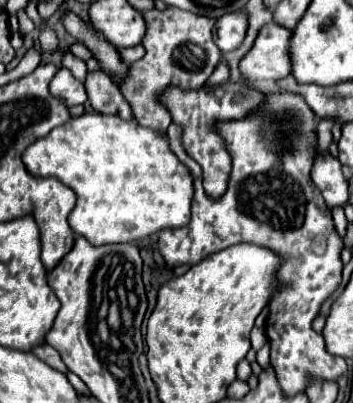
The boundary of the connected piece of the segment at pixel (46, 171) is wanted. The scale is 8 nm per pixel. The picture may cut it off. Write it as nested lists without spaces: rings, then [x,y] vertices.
[[[85,113],[73,117],[61,127],[51,129],[45,137],[33,141],[23,153],[25,169],[35,177],[55,177],[75,191],[77,205],[69,215],[71,229],[91,245],[129,243],[153,235],[165,227],[183,227],[191,217],[193,177],[169,149],[167,135],[141,129],[137,121],[123,121],[115,115]]]

